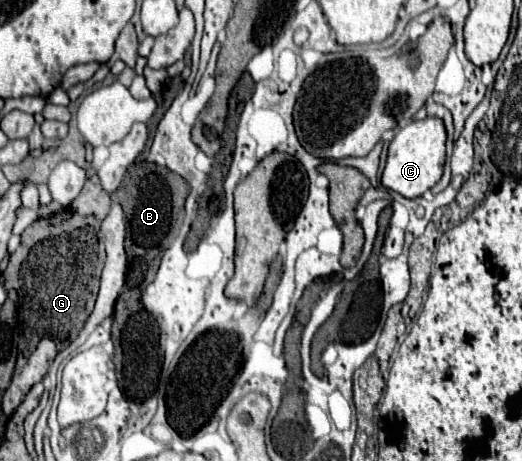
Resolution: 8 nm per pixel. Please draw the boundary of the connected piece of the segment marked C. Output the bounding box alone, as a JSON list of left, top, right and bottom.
[382,117,446,199]

